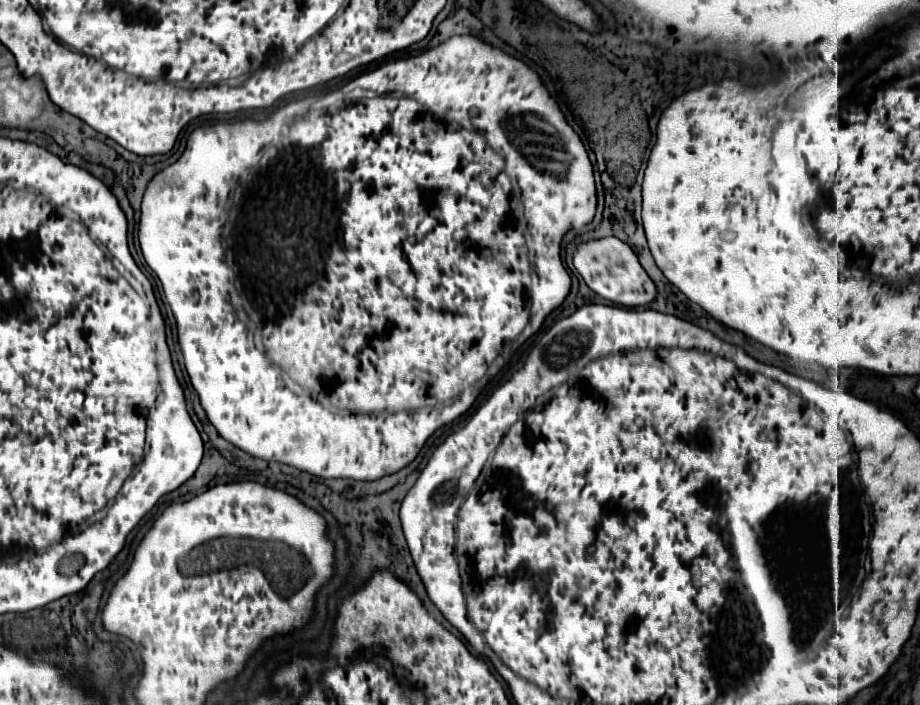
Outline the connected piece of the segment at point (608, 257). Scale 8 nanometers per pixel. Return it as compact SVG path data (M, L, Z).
M605 237L581 245L573 255L573 263L579 275L585 279L585 283L597 295L609 299L611 303L641 307L641 305L649 305L657 297L657 287L653 279L647 275L647 271L641 267L633 249L617 237Z

